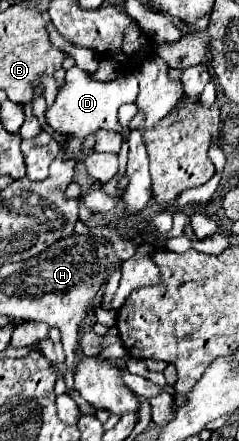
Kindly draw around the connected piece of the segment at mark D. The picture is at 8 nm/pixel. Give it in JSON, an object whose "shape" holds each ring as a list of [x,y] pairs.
{"shape":[[[73,66],[73,68],[67,70],[65,86],[59,90],[55,104],[51,108],[47,108],[45,118],[47,118],[47,122],[53,130],[59,130],[63,134],[73,136],[73,140],[69,140],[65,144],[67,146],[67,156],[73,156],[75,160],[81,160],[83,152],[79,150],[79,140],[89,136],[89,134],[95,134],[99,128],[119,132],[117,108],[125,102],[135,102],[137,92],[139,92],[139,86],[137,86],[137,78],[133,74],[121,74],[117,80],[97,82],[97,80],[91,80],[85,74],[85,70],[81,70],[79,66]]]}

